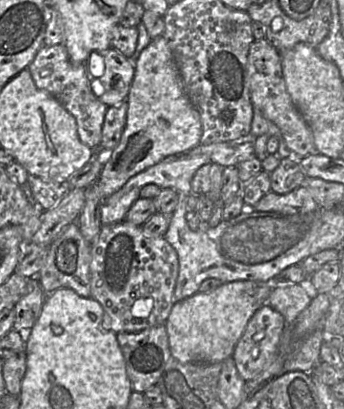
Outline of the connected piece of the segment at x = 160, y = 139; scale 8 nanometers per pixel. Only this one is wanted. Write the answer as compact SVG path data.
M163 35L152 39L142 50L134 70L126 98L125 128L119 144L103 158L103 167L97 179L105 200L146 168L167 157L186 154L200 143L202 136L199 112L183 87L173 53Z

